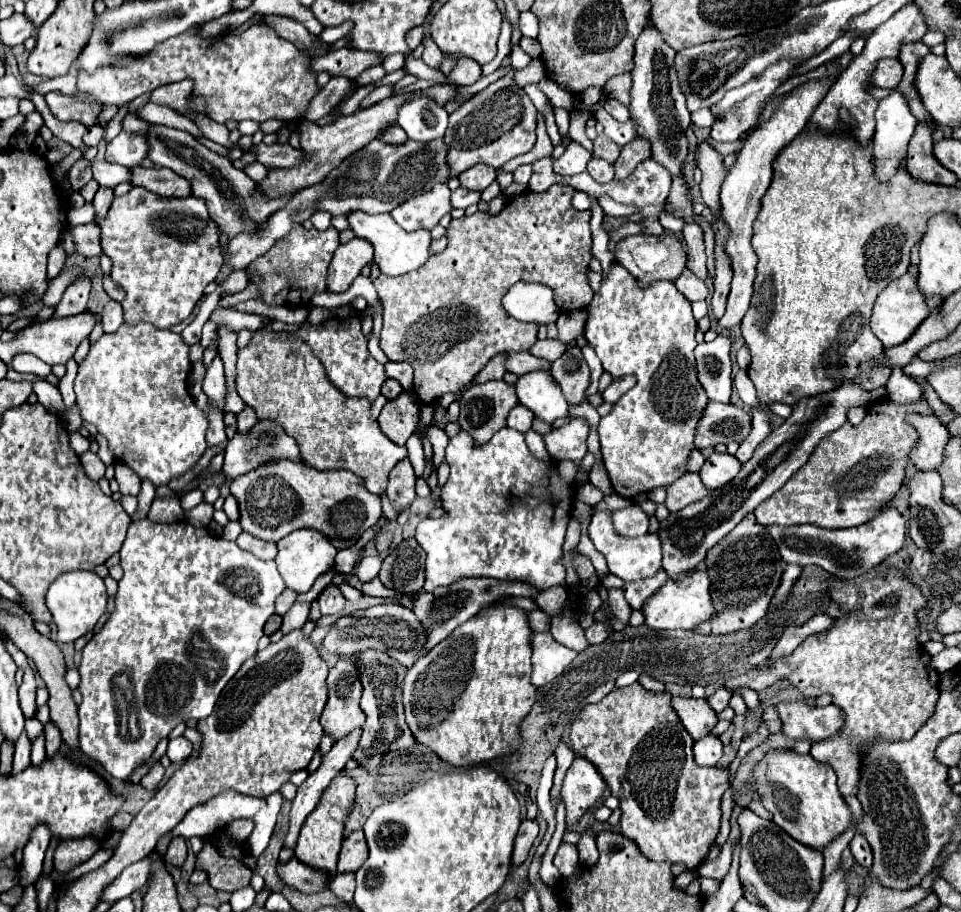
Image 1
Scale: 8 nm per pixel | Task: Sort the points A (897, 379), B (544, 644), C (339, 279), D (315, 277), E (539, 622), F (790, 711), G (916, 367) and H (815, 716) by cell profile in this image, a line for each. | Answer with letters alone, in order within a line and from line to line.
A
B
C
D
E
F H
G

